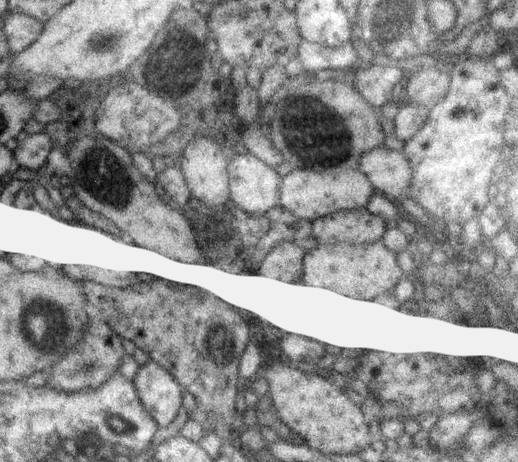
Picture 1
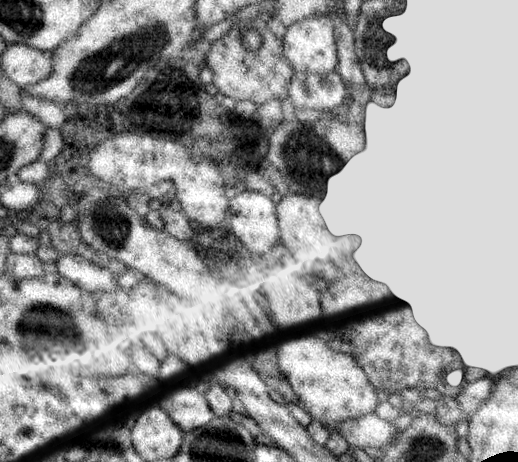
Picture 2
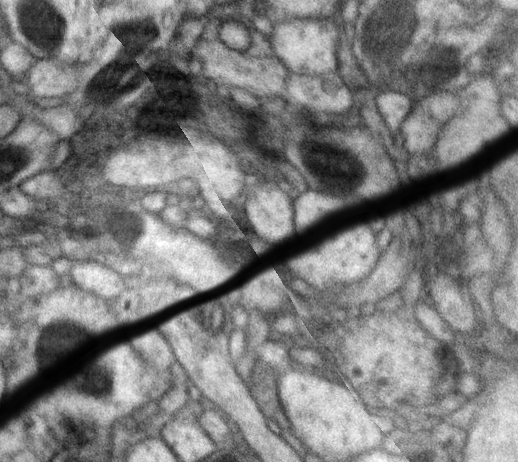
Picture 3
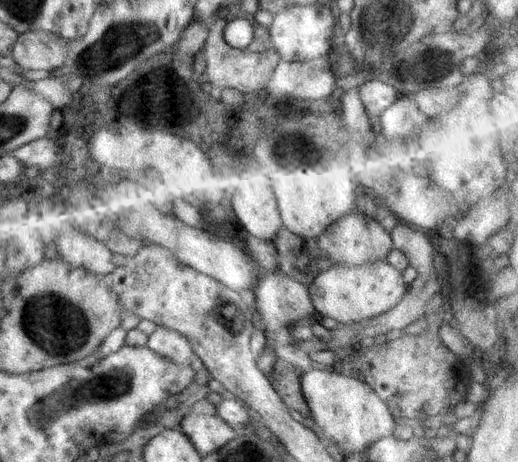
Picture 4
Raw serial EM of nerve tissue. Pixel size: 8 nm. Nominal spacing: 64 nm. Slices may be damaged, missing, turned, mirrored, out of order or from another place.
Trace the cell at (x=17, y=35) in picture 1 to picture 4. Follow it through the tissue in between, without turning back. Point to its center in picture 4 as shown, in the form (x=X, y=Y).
(x=36, y=50)

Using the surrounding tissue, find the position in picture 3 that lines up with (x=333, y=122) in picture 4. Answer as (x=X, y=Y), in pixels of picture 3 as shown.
(x=359, y=137)

